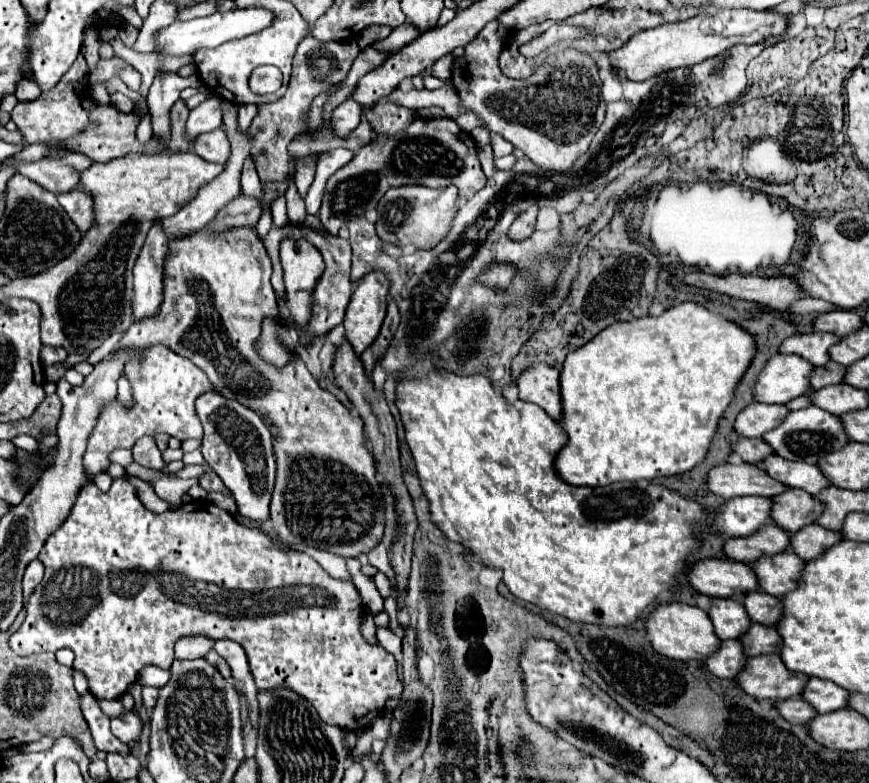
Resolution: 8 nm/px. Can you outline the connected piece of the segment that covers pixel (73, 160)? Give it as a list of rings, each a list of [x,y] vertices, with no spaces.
[[[67,154],[63,158],[43,158],[39,162],[15,162],[15,170],[53,194],[67,192],[79,184],[79,172],[93,162],[83,154]]]

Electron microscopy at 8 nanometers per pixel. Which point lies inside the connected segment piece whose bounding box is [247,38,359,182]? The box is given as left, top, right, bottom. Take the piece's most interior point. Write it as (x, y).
(318, 66)

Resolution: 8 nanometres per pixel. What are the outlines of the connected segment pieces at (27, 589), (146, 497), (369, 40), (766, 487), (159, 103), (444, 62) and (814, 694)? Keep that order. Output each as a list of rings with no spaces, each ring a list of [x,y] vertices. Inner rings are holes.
[[[37,558],[26,567],[22,579],[24,606],[27,603],[27,596],[29,596],[40,584],[41,580],[43,580],[44,572],[45,568],[43,563]]]
[[[137,480],[135,486],[137,486],[137,490],[139,490],[139,498],[141,498],[141,502],[147,506],[147,510],[159,514],[159,512],[165,512],[165,510],[171,508],[169,502],[167,502],[167,500],[161,500],[161,498],[153,492],[153,488],[151,488],[147,482]]]
[[[370,26],[360,33],[358,45],[361,50],[364,50],[375,41],[387,38],[389,34],[391,34],[391,28],[387,28],[387,26],[383,26],[383,28],[381,26]]]
[[[732,453],[724,464],[713,466],[707,474],[707,486],[713,494],[721,498],[735,496],[775,496],[783,490],[789,490],[781,482],[775,482],[767,474],[763,474],[757,465],[747,464],[740,456]]]
[[[159,72],[149,88],[149,112],[153,116],[151,126],[155,136],[167,140],[169,138],[169,110],[179,100],[179,94],[183,88],[197,84],[195,74],[191,78],[181,78],[175,72]]]
[[[447,54],[445,58],[441,58],[439,62],[435,62],[435,66],[431,66],[431,76],[447,82],[451,78],[451,64],[453,64],[453,56]]]
[[[809,678],[801,698],[805,698],[815,712],[823,714],[843,708],[843,702],[847,702],[847,690],[835,686],[833,682],[823,682],[821,678]]]

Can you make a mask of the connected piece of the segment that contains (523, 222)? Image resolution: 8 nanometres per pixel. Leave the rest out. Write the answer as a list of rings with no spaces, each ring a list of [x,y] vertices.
[[[531,206],[529,210],[525,210],[523,214],[519,214],[519,216],[515,218],[515,222],[511,224],[511,228],[509,228],[509,232],[507,232],[513,242],[521,242],[521,240],[525,240],[525,238],[533,232],[537,212],[539,212],[539,208],[537,208],[537,206]]]

